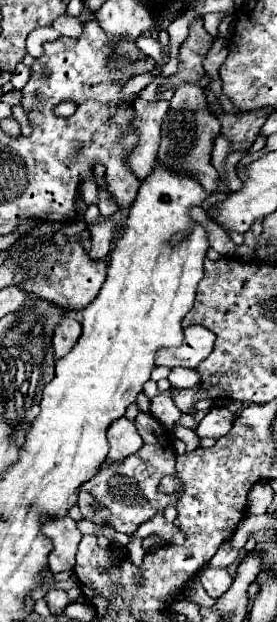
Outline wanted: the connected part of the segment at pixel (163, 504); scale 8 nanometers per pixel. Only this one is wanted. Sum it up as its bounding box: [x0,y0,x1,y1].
[80,413,178,533]

